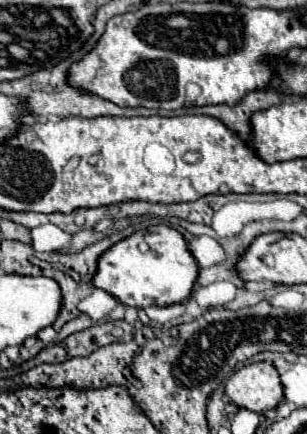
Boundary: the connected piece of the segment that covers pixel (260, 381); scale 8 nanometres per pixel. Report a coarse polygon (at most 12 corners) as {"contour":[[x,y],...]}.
{"contour":[[253,362],[229,378],[233,404],[263,414],[283,402],[273,362]]}

